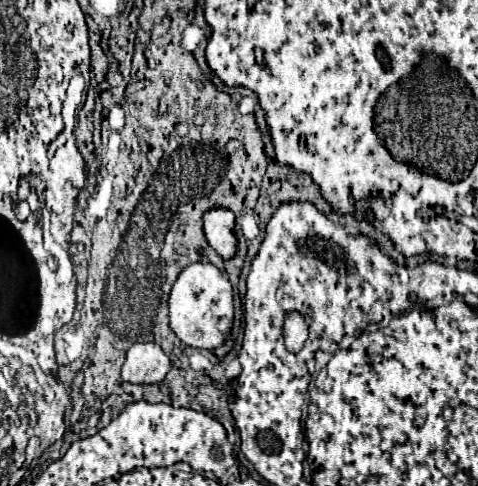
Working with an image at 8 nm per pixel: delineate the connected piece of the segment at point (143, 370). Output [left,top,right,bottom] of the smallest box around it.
[122,343,170,383]

